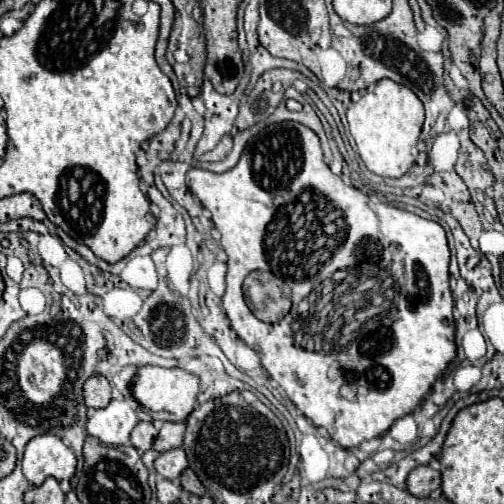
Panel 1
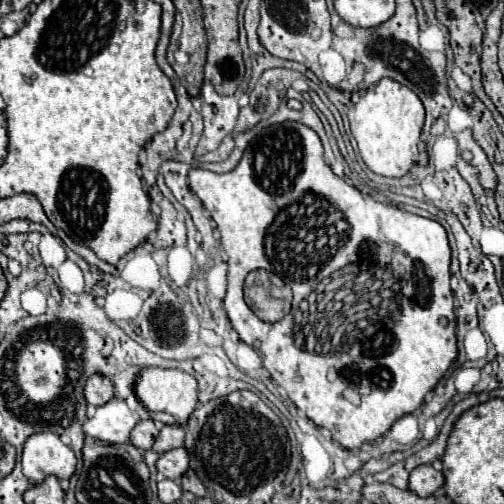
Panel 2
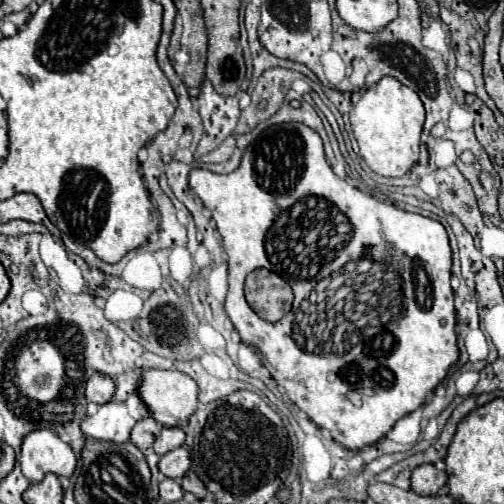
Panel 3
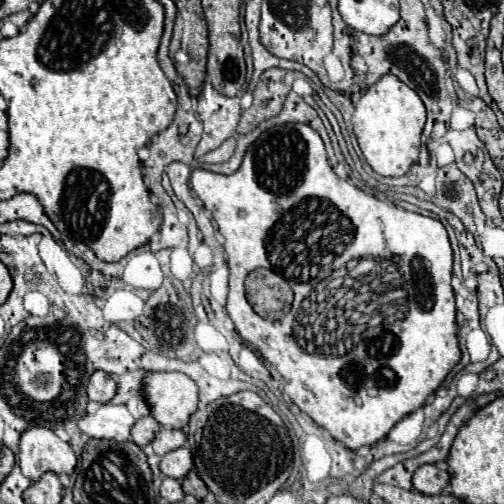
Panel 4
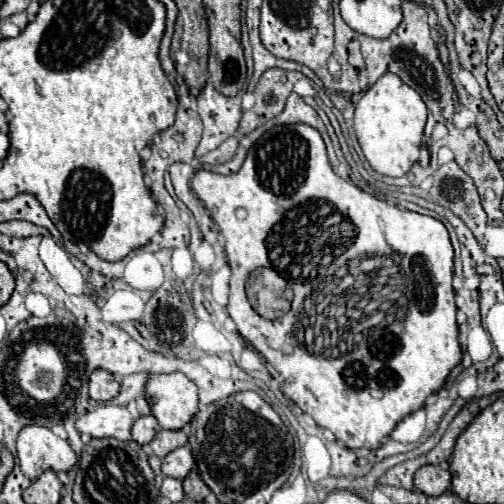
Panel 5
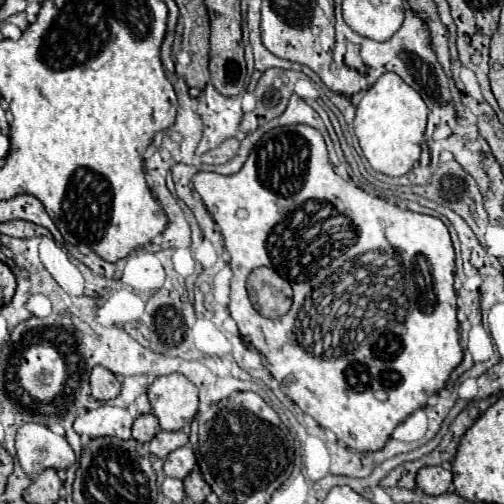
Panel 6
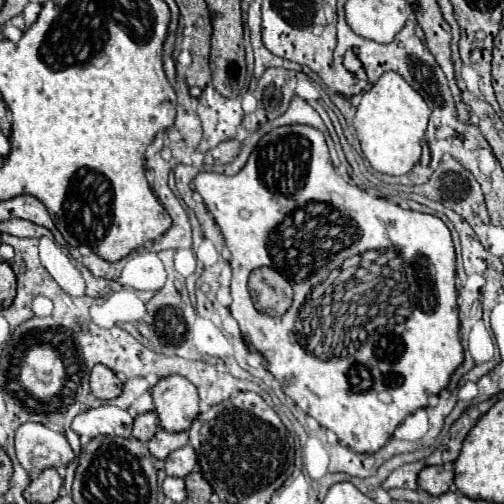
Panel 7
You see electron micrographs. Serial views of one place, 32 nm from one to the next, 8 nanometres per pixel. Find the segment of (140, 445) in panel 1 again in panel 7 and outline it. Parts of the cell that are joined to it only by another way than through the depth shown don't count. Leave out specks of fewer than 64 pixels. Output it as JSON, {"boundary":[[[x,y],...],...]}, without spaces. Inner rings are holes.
{"boundary":[[[144,412],[144,414],[138,414],[138,416],[136,416],[132,434],[134,434],[138,440],[148,442],[158,430],[160,430],[160,420],[158,420],[156,412]]]}

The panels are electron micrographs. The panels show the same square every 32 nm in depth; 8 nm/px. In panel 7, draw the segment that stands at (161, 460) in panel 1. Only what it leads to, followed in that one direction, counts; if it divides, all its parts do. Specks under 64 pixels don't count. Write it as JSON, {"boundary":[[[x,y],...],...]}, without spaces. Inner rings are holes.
{"boundary":[[[188,444],[176,452],[172,452],[166,458],[166,474],[168,476],[178,476],[178,478],[186,478],[194,468],[196,468],[198,460],[196,460],[196,452],[194,448]]]}

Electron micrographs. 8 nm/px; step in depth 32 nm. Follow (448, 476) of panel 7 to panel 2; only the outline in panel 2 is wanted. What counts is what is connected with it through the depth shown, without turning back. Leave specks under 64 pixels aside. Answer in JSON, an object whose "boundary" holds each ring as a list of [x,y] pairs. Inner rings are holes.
{"boundary":[[[430,464],[414,468],[410,474],[410,490],[418,496],[430,496],[442,486],[444,486],[444,474]]]}

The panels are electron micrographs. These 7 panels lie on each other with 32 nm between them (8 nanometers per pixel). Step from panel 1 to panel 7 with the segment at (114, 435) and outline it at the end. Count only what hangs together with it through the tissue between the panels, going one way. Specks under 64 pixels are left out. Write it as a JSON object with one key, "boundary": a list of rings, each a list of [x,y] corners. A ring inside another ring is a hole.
{"boundary":[[[104,404],[98,408],[90,408],[86,412],[80,412],[72,420],[72,430],[78,436],[94,438],[102,434],[116,434],[122,438],[130,438],[134,418],[128,414],[128,410]]]}

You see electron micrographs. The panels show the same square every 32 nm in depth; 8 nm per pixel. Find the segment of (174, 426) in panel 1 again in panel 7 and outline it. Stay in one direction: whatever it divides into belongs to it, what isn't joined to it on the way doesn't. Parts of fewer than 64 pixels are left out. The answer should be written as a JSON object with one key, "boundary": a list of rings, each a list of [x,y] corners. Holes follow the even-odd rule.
{"boundary":[[[158,430],[154,434],[154,438],[148,440],[148,448],[150,454],[158,460],[166,460],[168,454],[172,454],[174,450],[182,448],[188,444],[188,432],[166,432],[166,430]]]}

